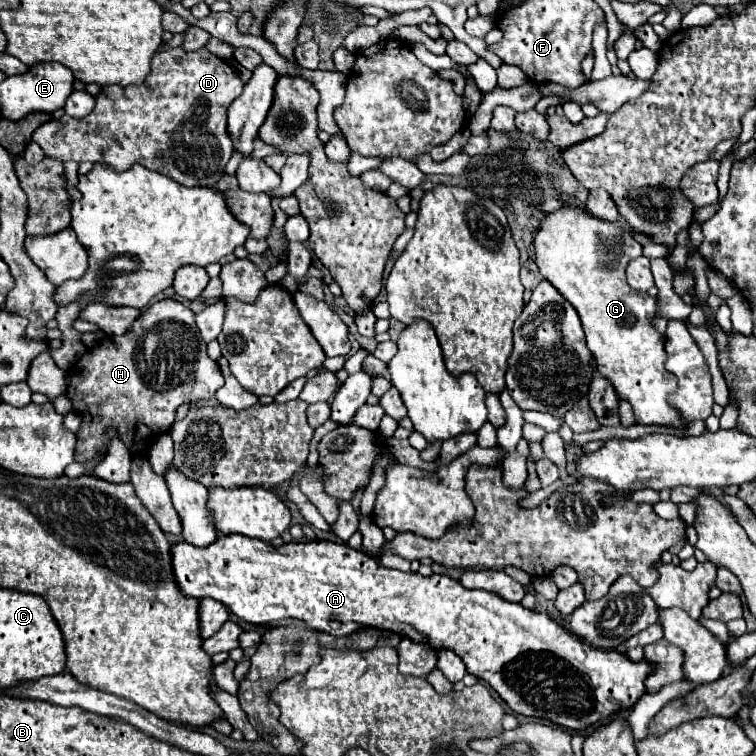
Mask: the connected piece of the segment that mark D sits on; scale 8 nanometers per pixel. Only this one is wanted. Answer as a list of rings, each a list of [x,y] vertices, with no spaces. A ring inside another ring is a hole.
[[[175,47],[175,49],[169,49],[169,51],[161,51],[153,57],[151,61],[151,73],[145,77],[145,83],[141,85],[129,85],[127,89],[119,87],[119,85],[109,85],[109,87],[103,87],[101,93],[97,95],[97,105],[95,109],[85,117],[85,119],[73,119],[69,115],[63,115],[61,119],[51,119],[47,121],[45,125],[41,125],[35,133],[33,133],[33,141],[39,143],[39,147],[43,149],[43,153],[51,159],[57,159],[61,163],[65,161],[89,161],[89,163],[103,163],[103,165],[111,165],[113,169],[117,171],[127,171],[131,165],[139,163],[143,167],[147,167],[149,171],[157,171],[157,173],[163,173],[171,179],[175,179],[177,183],[185,185],[185,187],[213,187],[225,173],[225,165],[229,163],[231,155],[233,155],[233,145],[231,145],[231,139],[229,139],[229,133],[227,133],[227,107],[229,103],[241,95],[243,91],[243,83],[241,79],[237,77],[237,73],[233,71],[233,67],[229,63],[225,63],[223,59],[215,57],[213,53],[209,53],[207,49],[197,49],[197,51],[183,51],[181,47]]]

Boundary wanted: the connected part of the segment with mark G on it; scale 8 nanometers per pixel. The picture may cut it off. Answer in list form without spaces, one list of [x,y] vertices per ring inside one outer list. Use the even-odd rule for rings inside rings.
[[[563,201],[563,207],[547,213],[535,235],[535,263],[539,273],[575,307],[585,331],[587,347],[597,359],[599,373],[613,383],[619,397],[625,397],[633,405],[639,425],[669,425],[681,429],[685,425],[679,419],[679,413],[665,399],[677,389],[677,379],[663,365],[664,337],[651,325],[657,317],[657,299],[643,291],[633,291],[625,279],[625,267],[635,257],[641,257],[641,245],[629,231],[593,217],[585,205],[575,201]]]

